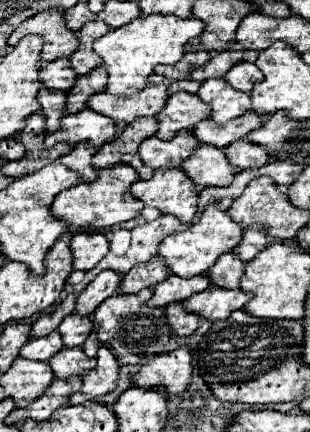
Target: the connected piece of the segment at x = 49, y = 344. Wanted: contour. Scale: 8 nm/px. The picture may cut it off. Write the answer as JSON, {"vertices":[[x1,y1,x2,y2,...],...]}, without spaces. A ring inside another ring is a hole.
{"vertices":[[51,332,49,336,43,336,43,338,33,338,29,340,19,356,21,358,27,358,27,360,39,360,39,362,49,362,49,358,53,354,57,354,59,350,63,348,63,342,61,342,61,334,57,332]]}

